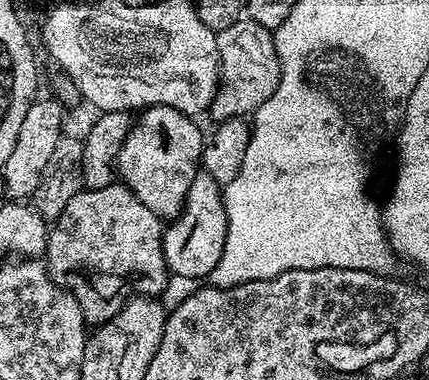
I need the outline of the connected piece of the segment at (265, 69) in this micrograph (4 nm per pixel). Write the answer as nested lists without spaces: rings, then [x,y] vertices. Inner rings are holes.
[[[244,17],[229,29],[217,32],[217,36],[218,88],[210,102],[209,118],[221,121],[253,116],[254,110],[264,105],[276,93],[276,85],[280,85],[280,57],[276,53],[274,32]]]

